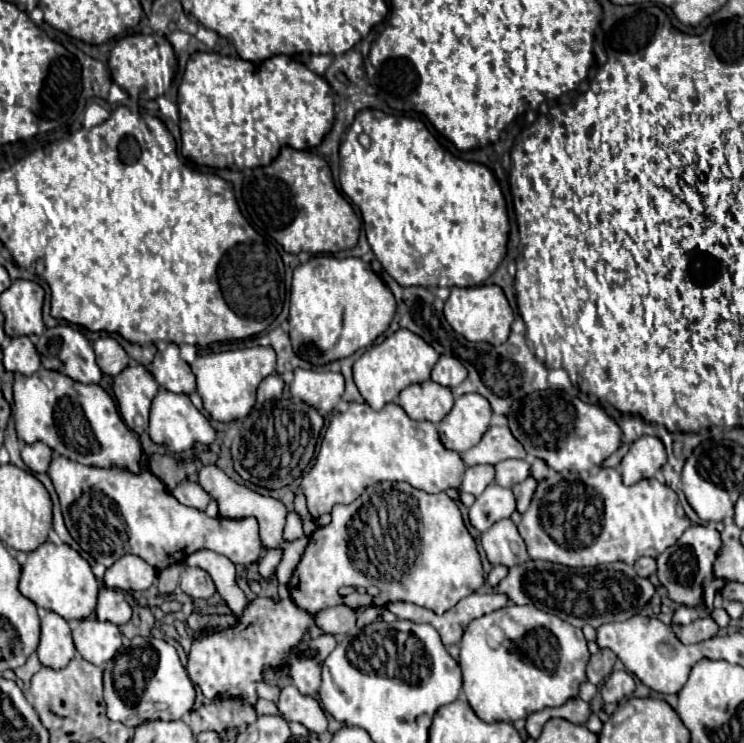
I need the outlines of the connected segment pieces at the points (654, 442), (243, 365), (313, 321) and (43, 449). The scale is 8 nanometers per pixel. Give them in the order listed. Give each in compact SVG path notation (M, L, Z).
M643 435L631 443L627 455L621 461L621 477L625 485L633 485L641 479L653 477L667 461L665 447L659 437Z
M245 347L223 353L199 355L191 363L191 371L197 377L197 393L203 399L205 411L221 423L229 423L235 419L247 417L251 407L255 405L255 389L257 385L271 373L275 373L275 355L271 347Z
M315 255L293 271L289 337L293 343L293 351L311 365L321 367L321 365L345 359L353 355L357 349L371 345L379 335L387 331L393 315L395 315L395 299L391 289L359 257L337 259L333 255Z
M31 443L21 449L21 459L35 473L45 473L53 459L53 451L45 443Z

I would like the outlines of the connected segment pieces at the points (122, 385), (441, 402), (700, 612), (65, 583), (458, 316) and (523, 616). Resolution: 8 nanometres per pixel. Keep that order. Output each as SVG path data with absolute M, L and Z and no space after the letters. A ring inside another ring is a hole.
M127 365L113 377L113 395L117 399L119 413L131 431L141 435L147 429L149 407L157 389L157 381L143 365Z
M423 381L405 387L399 395L399 405L411 419L427 419L439 423L453 407L453 393L439 383Z
M700 606L699 609L687 609L687 607L679 607L673 611L673 625L687 625L695 619L705 618L709 615L709 609L705 606Z
M45 541L41 547L29 553L27 563L23 565L19 591L31 599L37 607L55 611L63 619L87 619L93 615L97 605L99 583L91 571L91 565L69 545L55 545Z
M499 285L453 287L451 295L445 301L445 319L459 335L465 335L465 339L469 341L485 341L485 343L501 345L509 337L513 311Z
M513 603L479 619L473 619L463 633L459 655L459 667L463 671L463 693L475 715L487 723L491 721L515 723L517 719L525 719L535 711L541 711L545 707L559 707L567 699L577 697L579 685L587 681L585 675L587 661L589 649L581 629L537 607L529 605L519 607Z

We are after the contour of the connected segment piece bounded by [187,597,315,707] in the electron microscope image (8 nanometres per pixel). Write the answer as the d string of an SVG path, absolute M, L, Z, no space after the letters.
M255 597L247 603L233 627L195 633L187 661L189 679L201 687L207 699L241 699L249 707L255 707L261 697L277 701L281 689L267 685L263 673L265 669L283 669L289 651L303 639L313 623L315 617L301 611L293 599L273 601L271 597Z

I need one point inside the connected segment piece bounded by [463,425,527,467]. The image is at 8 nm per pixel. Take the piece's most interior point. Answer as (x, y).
(498, 443)

